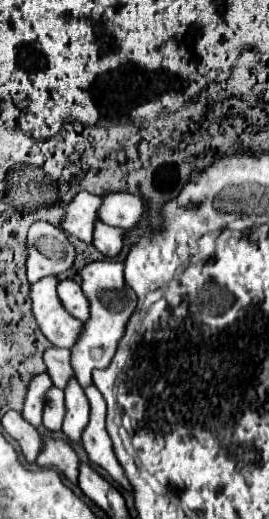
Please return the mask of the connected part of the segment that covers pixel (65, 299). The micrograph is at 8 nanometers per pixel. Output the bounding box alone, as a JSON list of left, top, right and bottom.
[58,280,90,322]

